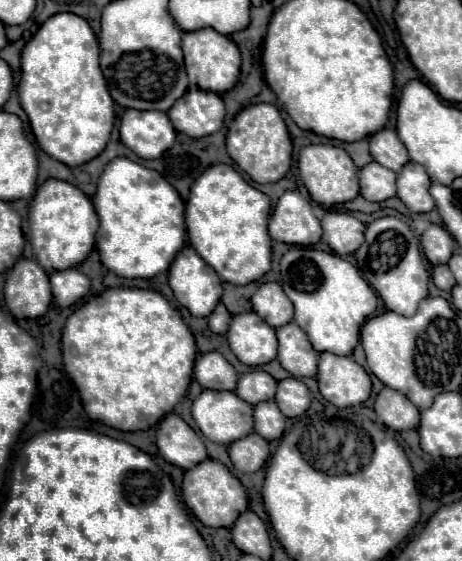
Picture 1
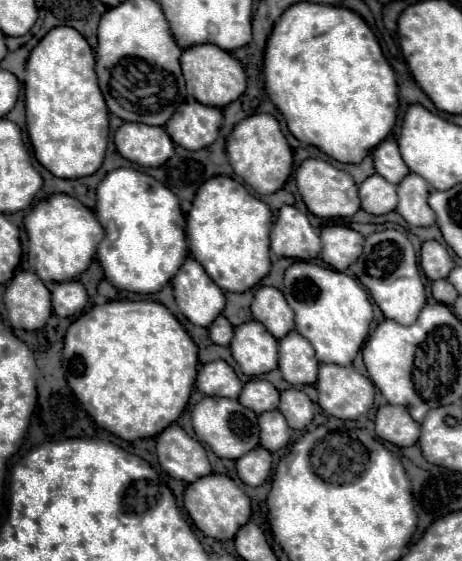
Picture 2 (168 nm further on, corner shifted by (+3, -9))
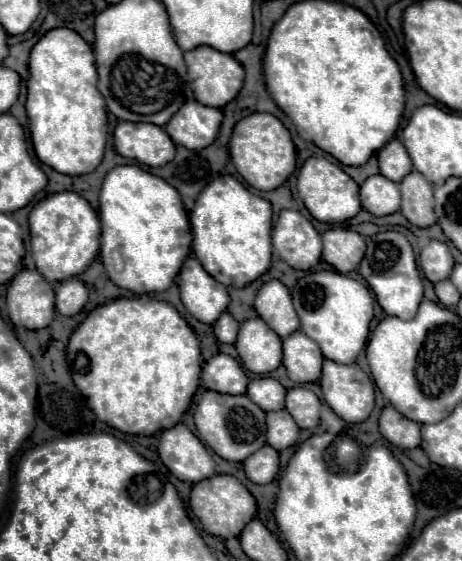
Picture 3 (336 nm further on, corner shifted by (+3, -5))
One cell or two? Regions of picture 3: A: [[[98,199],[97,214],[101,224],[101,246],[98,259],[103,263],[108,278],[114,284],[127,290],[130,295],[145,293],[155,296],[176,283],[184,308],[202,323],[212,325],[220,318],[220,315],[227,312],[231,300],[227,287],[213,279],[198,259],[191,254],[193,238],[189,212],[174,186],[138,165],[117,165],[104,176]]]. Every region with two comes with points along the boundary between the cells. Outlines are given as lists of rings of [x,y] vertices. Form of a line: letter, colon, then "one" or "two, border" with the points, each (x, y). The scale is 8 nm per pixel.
A: two, border (190, 253), (180, 265), (175, 278), (176, 282)

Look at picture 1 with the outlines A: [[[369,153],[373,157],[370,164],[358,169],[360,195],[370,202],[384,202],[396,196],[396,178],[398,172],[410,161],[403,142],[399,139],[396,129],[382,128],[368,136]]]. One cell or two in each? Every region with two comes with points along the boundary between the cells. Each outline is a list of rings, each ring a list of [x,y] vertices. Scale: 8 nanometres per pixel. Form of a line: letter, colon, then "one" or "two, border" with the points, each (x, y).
A: two, border (373, 161), (385, 166), (397, 173)

